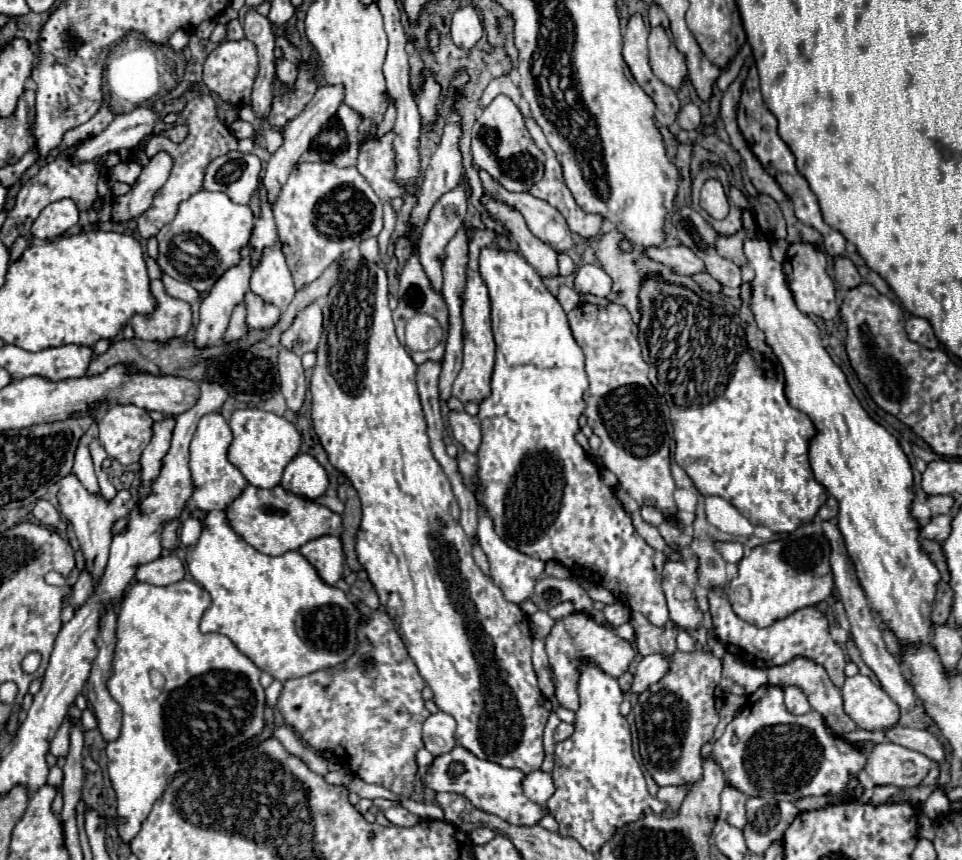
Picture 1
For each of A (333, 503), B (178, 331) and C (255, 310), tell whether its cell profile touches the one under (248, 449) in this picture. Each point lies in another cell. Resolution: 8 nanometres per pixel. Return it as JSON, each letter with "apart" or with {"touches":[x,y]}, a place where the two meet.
{"A":"apart","B":"apart","C":"apart"}

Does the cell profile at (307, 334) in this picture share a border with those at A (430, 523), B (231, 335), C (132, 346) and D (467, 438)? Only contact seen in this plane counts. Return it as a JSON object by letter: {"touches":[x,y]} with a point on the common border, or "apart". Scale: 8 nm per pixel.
{"A":{"touches":[322,329]},"B":"apart","C":{"touches":[293,321]},"D":"apart"}

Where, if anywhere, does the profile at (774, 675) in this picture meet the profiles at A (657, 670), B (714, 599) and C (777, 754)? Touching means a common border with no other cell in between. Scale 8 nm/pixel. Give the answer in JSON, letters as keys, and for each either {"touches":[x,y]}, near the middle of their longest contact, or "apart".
{"A":"apart","B":{"touches":[815,664]},"C":{"touches":[819,712]}}

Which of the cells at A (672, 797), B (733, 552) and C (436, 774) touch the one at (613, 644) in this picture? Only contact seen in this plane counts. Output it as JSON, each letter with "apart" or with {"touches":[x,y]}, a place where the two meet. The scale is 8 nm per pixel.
{"A":"apart","B":"apart","C":"apart"}

